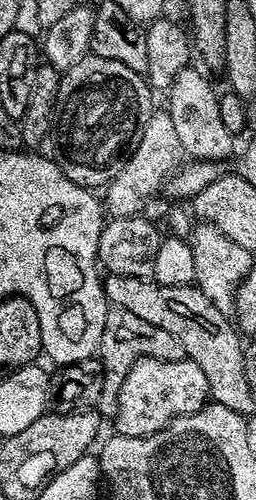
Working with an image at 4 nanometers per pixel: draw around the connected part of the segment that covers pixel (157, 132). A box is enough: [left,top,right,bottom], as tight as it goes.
[104,112,184,218]

